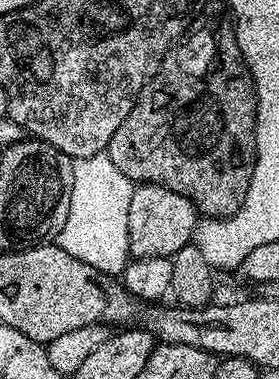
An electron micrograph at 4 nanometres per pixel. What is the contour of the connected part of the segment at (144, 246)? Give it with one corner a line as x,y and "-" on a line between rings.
139,184
132,192
127,213
129,254
137,259
149,259
150,256
169,258
193,242
197,222
196,206
189,199
164,186

